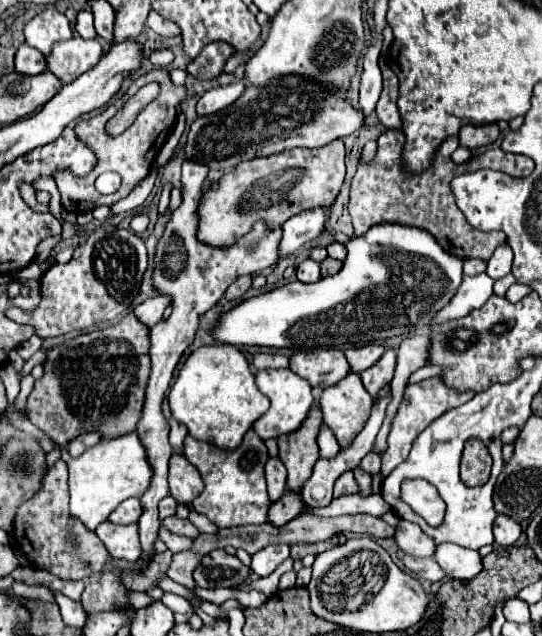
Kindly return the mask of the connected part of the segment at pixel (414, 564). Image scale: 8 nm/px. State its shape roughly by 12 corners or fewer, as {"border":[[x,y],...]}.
{"border":[[405,555],[403,565],[431,583],[445,577],[433,557],[415,559]]}

